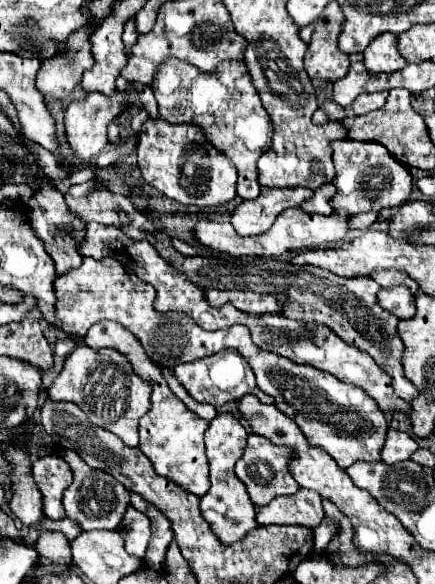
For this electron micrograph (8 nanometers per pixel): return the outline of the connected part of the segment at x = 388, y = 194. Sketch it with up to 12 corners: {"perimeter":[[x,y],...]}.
{"perimeter":[[331,142],[333,210],[401,206],[411,172],[381,144]]}

